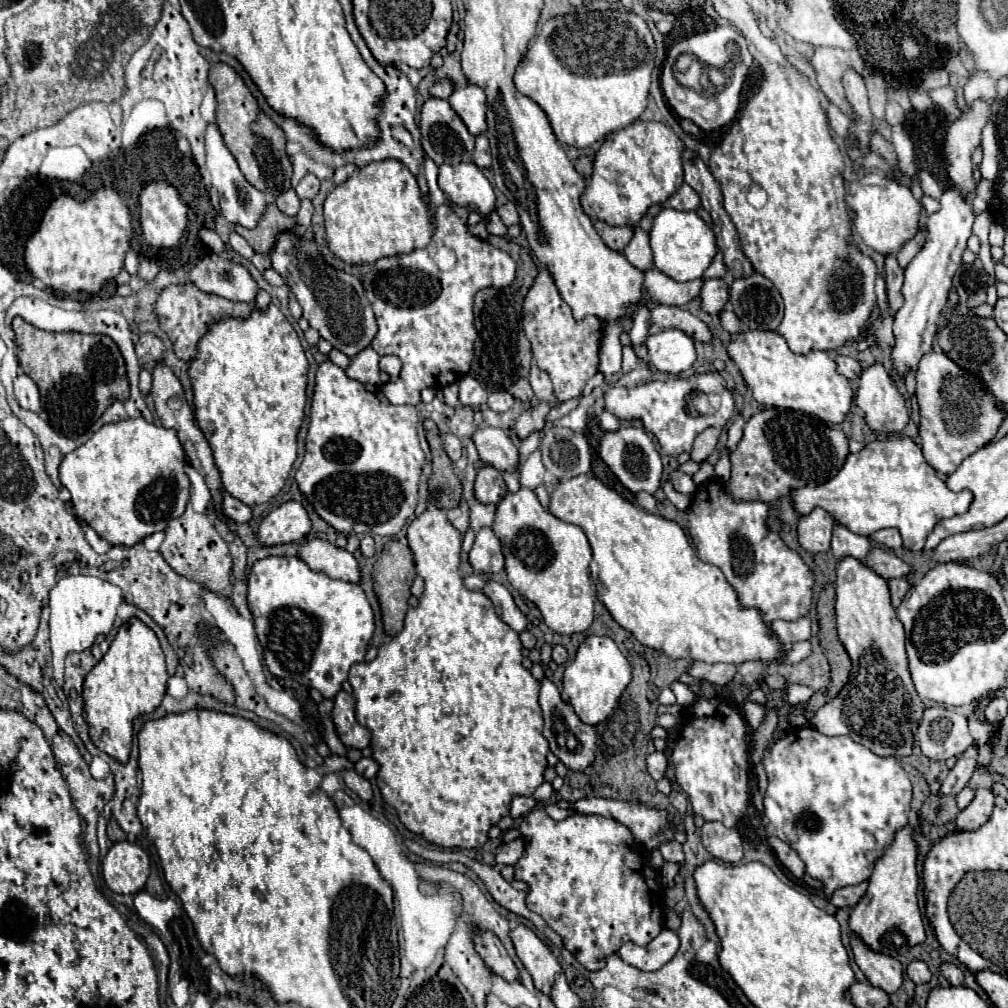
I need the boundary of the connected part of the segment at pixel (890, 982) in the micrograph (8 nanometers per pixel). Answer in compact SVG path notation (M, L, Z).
M850 935L850 945L858 967L870 979L872 985L882 987L886 993L896 993L902 985L902 963L890 955L872 951L858 935Z

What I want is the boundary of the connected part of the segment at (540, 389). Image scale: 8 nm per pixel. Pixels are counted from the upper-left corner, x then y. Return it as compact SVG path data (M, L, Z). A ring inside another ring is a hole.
M532 365L532 369L530 369L530 385L532 385L538 401L550 405L552 409L560 405L560 401L554 395L552 383L548 381L548 375L544 371L540 371L540 369L536 369L536 365Z

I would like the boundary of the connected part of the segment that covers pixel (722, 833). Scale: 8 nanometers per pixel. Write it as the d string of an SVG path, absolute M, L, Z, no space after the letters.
M704 823L700 827L702 845L706 851L724 863L740 863L744 857L742 837L736 829L728 829L720 823Z

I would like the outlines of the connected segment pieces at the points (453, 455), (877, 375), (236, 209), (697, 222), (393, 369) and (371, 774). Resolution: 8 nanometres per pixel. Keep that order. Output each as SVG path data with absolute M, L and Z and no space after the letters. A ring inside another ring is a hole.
M448 433L448 435L444 437L444 451L448 453L448 457L450 457L452 461L458 461L460 455L462 455L462 441L460 441L456 435Z
M874 363L860 375L858 389L856 389L856 405L866 413L866 421L870 429L876 433L900 433L908 423L908 407L906 399L900 393L896 379L890 369L886 369L882 363Z
M208 123L206 127L206 137L204 137L204 145L206 145L206 169L210 173L210 181L212 185L218 189L220 193L220 209L222 215L230 221L230 223L240 223L248 229L252 229L260 217L264 215L268 203L262 191L258 191L256 187L252 187L246 177L242 175L242 171L238 169L238 163L234 159L234 155L228 151L228 147L224 145L224 139L216 127L216 123Z
M662 209L654 217L654 225L650 229L650 245L654 253L654 267L676 281L700 279L718 251L712 227L696 211L676 209Z
M384 355L384 357L380 359L380 369L382 369L384 373L388 373L390 377L398 377L400 367L402 367L402 363L400 363L400 359L394 357L394 355Z
M362 757L358 763L356 763L356 771L360 775L364 775L366 779L374 779L376 773L378 773L378 763L372 759L372 757Z

